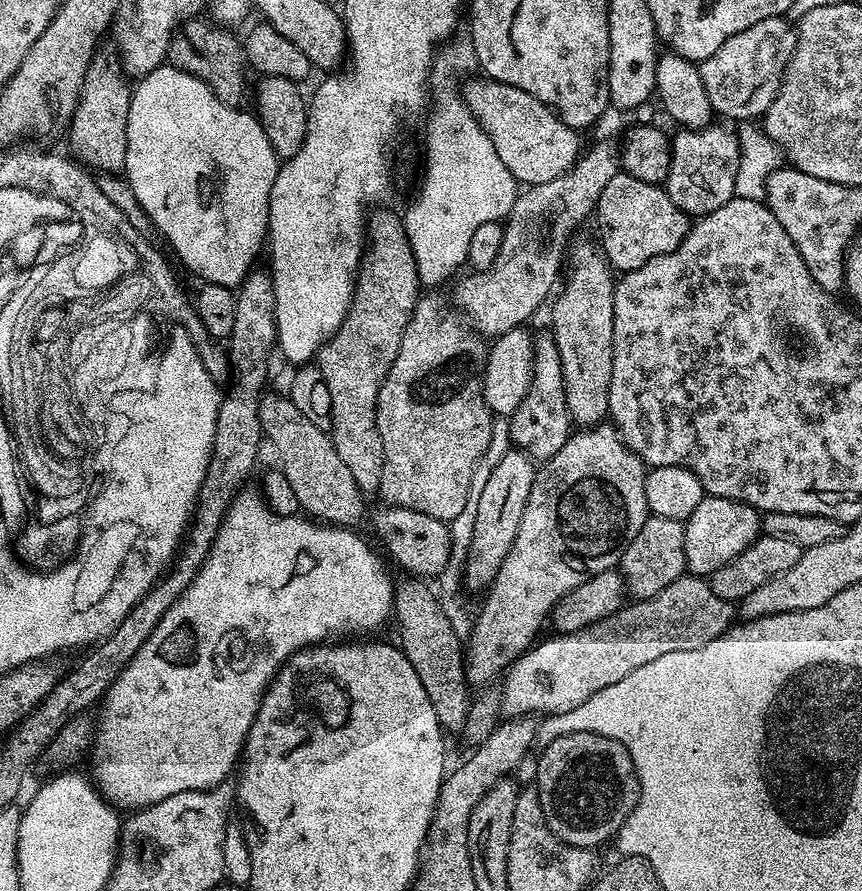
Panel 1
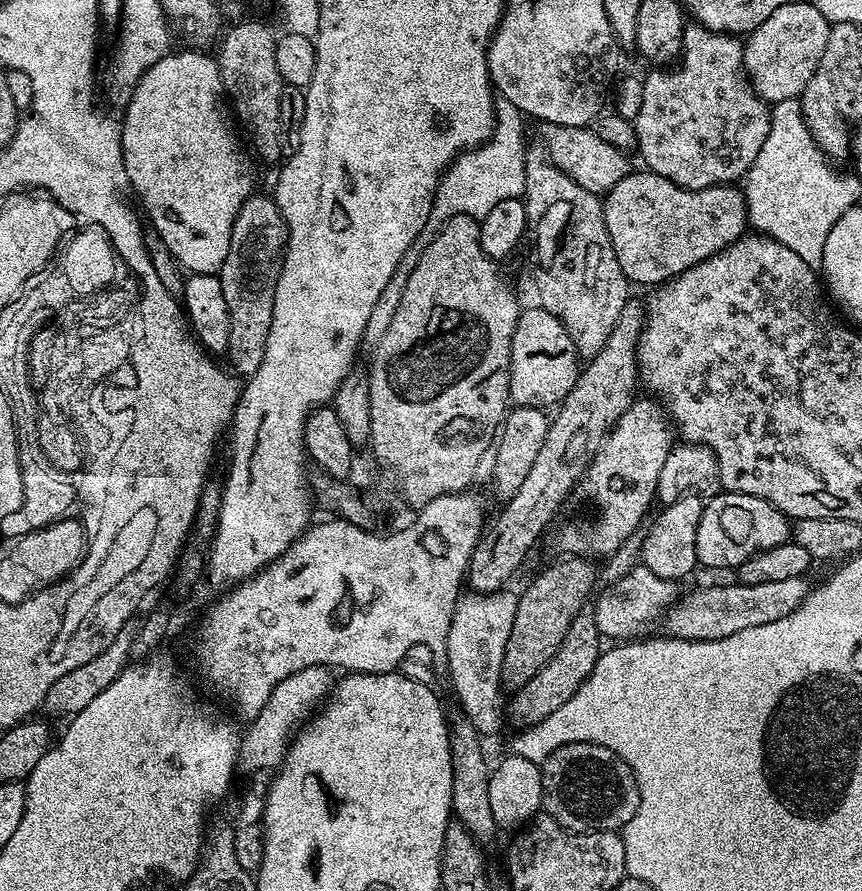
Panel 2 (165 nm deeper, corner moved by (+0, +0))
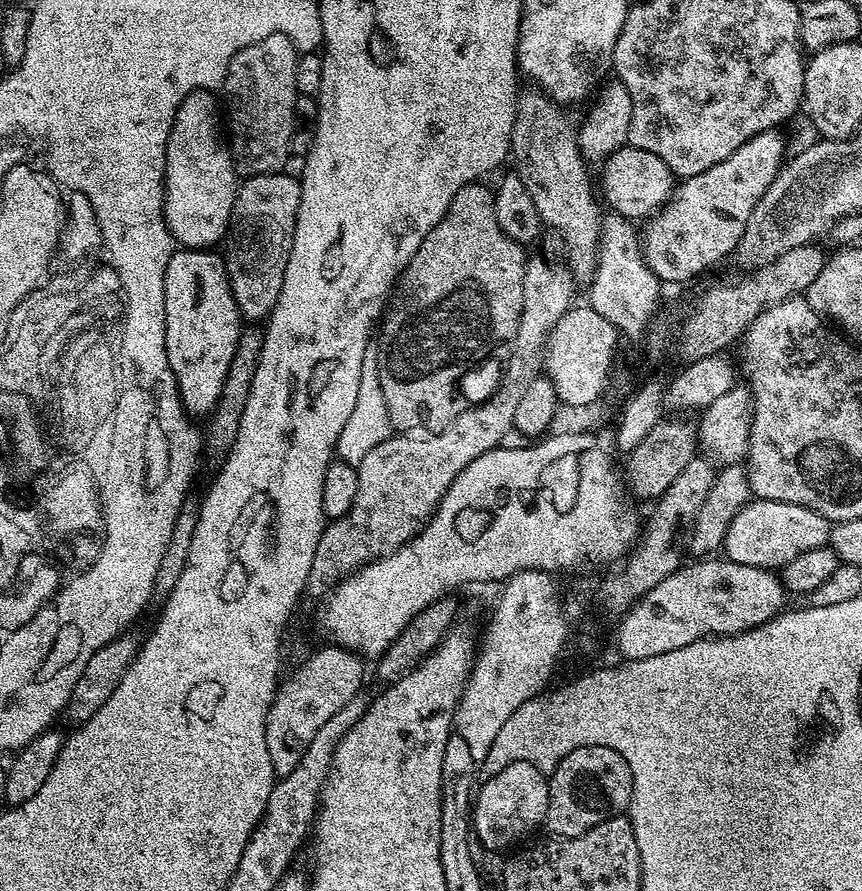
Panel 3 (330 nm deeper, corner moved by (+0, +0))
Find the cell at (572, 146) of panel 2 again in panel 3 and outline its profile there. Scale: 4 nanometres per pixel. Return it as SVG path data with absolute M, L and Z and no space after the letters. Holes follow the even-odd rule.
M631 146L618 148L605 157L600 169L598 192L603 203L608 203L613 213L631 222L640 222L655 214L674 191L674 174L670 166L666 166L658 154L650 154L650 150L638 150Z

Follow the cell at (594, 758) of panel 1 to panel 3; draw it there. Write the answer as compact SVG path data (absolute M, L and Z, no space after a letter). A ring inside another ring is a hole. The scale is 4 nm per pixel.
M582 746L566 754L558 762L558 766L547 777L549 786L549 806L543 820L543 827L549 828L553 837L574 838L586 834L594 826L606 822L610 818L627 813L632 803L632 775L630 766L618 750L610 750L606 746Z

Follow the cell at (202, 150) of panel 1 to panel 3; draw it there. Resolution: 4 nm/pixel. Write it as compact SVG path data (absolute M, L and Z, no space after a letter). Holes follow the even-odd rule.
M197 90L180 103L180 109L172 123L166 146L164 163L164 225L177 245L185 249L211 249L219 245L228 235L228 223L236 201L238 173L232 164L229 145L220 137L222 120L216 117L216 100L211 91Z

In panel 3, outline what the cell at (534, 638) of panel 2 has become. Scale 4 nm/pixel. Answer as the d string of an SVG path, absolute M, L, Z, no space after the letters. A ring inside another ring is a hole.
M662 418L654 426L654 430L650 430L650 434L646 434L646 438L642 438L642 442L638 442L638 446L634 446L634 450L627 453L625 460L628 461L625 464L623 461L622 476L630 489L631 495L637 501L655 501L667 490L670 482L674 482L674 478L678 478L678 474L682 474L682 470L686 470L686 462L697 459L697 421L692 418L680 419L684 420Z

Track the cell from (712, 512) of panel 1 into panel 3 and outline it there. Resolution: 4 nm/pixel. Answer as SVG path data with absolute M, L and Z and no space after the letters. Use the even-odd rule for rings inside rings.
M753 498L734 514L734 522L730 522L724 535L722 552L727 559L742 566L779 570L786 566L786 562L798 558L798 554L825 547L829 531L829 520L806 506Z

